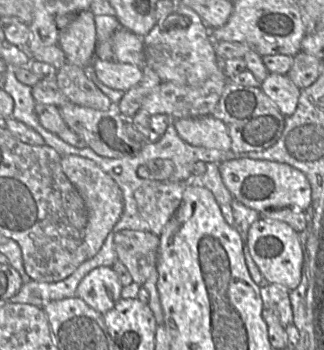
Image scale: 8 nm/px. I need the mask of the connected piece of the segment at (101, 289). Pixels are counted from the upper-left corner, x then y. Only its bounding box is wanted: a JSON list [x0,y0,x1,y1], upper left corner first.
[76,267,121,315]

